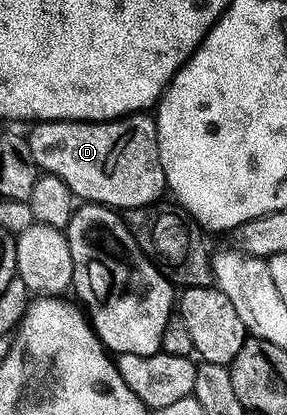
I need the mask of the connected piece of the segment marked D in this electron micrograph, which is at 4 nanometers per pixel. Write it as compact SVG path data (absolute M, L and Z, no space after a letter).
M140 112L138 114L129 114L122 118L114 118L111 122L37 122L30 127L31 135L26 135L27 153L32 162L44 175L52 174L59 177L61 181L68 185L71 193L76 199L82 200L87 204L98 204L109 206L119 212L137 210L140 208L154 207L154 202L158 200L167 190L167 177L161 168L161 156L159 155L159 141L157 140L157 128L155 127L154 117L150 113Z

